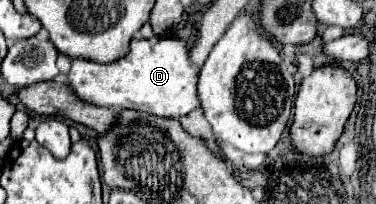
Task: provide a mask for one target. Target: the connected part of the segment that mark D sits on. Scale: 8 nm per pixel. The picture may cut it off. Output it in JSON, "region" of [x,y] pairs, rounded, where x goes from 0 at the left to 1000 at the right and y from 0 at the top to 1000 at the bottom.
{"region":[[[354,186],[343,265],[301,314],[258,314],[237,294],[194,294],[184,353],[184,422],[194,451],[242,510],[375,539],[434,578],[481,578],[529,529],[524,480],[529,333],[503,284],[492,196],[428,186],[418,206],[386,186]]]}

